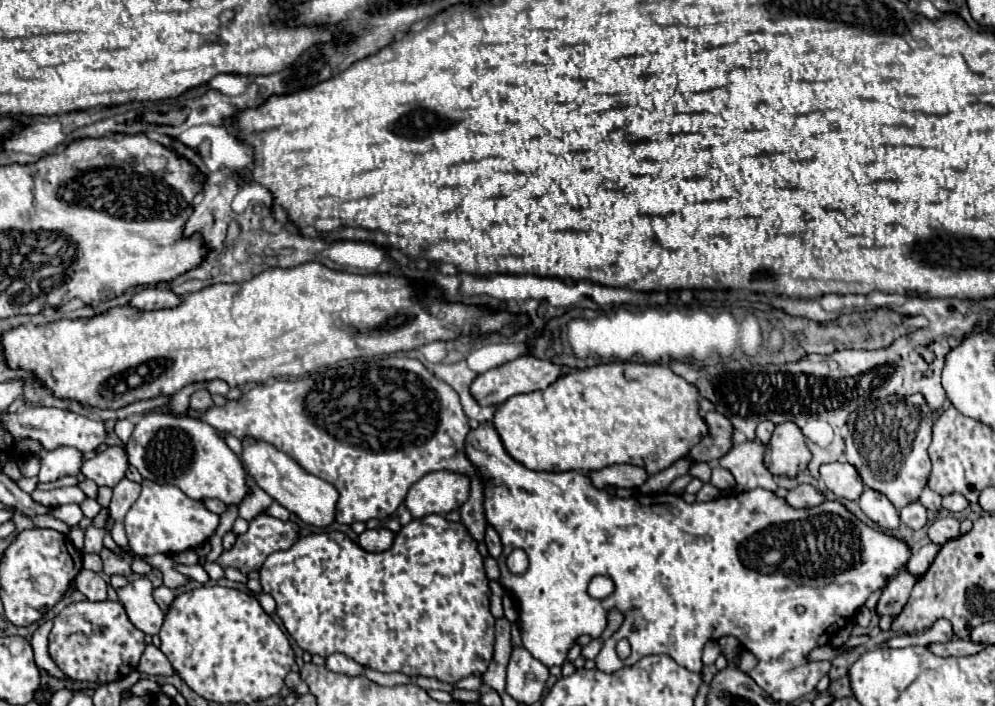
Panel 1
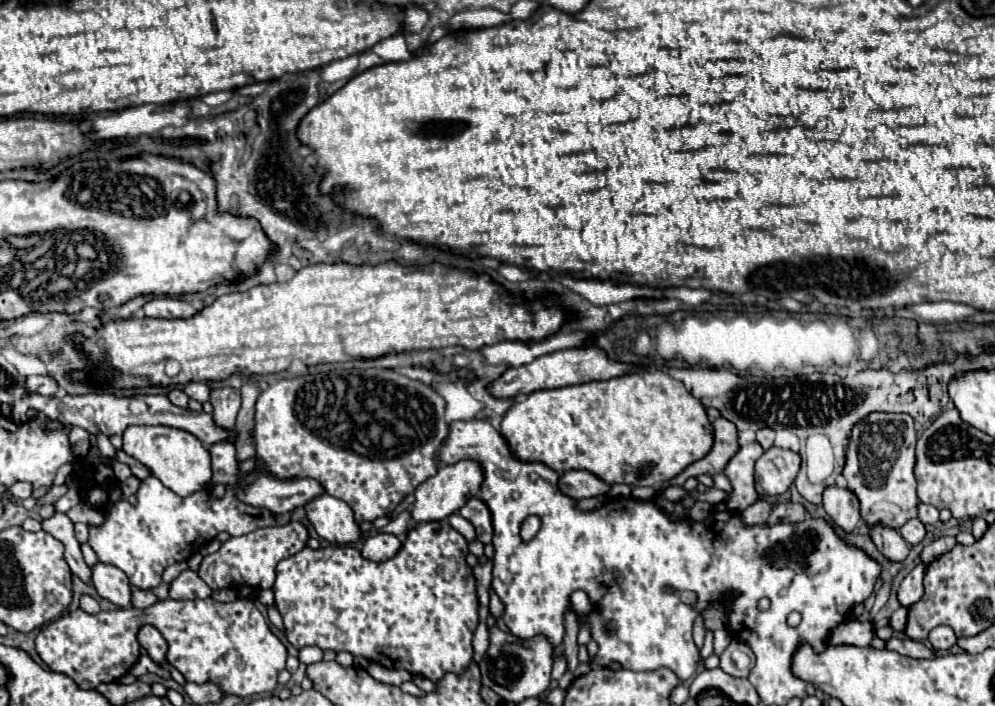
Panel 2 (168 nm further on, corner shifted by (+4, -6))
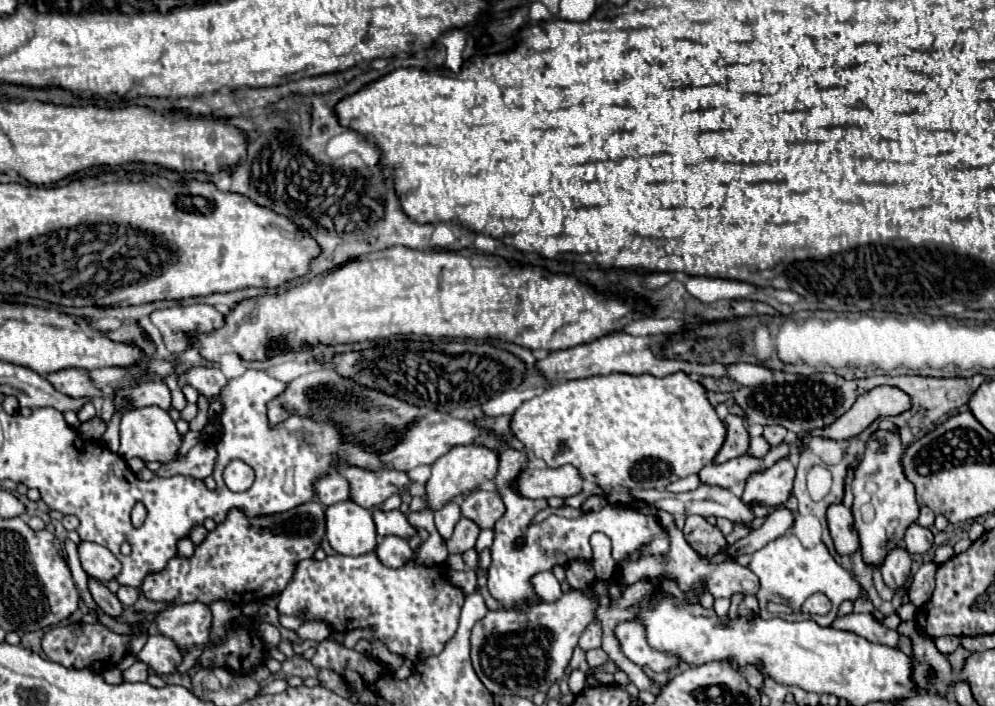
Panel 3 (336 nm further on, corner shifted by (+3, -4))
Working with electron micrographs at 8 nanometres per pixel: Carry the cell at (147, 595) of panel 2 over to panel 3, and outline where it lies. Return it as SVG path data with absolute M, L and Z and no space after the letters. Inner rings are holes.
M120 586L118 592L116 592L116 596L118 596L118 600L124 606L132 606L138 600L138 590L136 588L130 588L130 586Z

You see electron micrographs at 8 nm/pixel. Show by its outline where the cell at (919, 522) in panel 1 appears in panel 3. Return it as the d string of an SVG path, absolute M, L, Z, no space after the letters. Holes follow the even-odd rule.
M912 524L906 530L904 546L910 554L926 554L932 548L932 532L928 528L922 528L920 524Z

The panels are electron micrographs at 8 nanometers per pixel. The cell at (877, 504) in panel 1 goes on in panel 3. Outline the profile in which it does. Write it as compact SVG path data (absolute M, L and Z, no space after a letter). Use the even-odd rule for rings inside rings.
M894 548L882 568L882 578L884 578L884 584L890 588L890 590L902 590L904 582L908 580L910 576L910 554L904 550L904 548Z

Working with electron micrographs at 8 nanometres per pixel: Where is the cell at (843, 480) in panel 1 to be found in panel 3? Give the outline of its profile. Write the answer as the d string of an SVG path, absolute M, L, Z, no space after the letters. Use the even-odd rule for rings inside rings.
M832 504L828 508L828 528L834 540L834 548L840 556L852 556L860 548L852 512L844 504Z

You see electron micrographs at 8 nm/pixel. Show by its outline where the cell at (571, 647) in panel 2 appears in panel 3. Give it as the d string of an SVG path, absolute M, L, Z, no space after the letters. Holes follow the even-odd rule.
M538 572L536 576L532 576L532 588L546 602L554 602L562 596L560 582L552 572Z

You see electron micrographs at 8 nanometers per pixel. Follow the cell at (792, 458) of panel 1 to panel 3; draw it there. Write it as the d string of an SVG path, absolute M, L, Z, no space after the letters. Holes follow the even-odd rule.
M788 458L778 460L772 468L752 474L748 478L740 500L744 500L744 504L748 506L754 506L754 504L768 506L768 508L784 506L792 492L794 472L796 470Z

